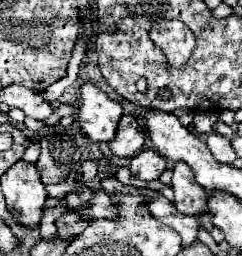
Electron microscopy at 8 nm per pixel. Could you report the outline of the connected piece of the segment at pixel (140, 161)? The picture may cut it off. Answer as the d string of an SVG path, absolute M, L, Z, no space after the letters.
M141 150L131 158L129 170L133 172L135 178L151 182L157 180L167 170L167 160L155 150Z

